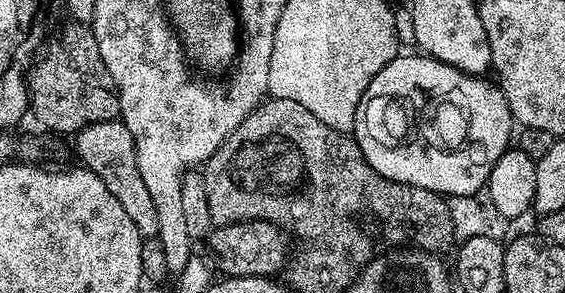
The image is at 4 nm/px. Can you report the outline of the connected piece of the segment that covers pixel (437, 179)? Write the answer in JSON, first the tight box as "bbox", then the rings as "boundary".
{"bbox":[351,53,515,198],"boundary":[[[402,53],[386,64],[371,80],[369,87],[366,88],[363,104],[357,107],[357,118],[353,121],[353,129],[351,131],[353,141],[361,149],[361,155],[367,160],[367,164],[371,164],[371,168],[375,168],[375,172],[379,172],[379,176],[387,176],[387,180],[411,184],[415,188],[427,188],[431,192],[448,196],[449,198],[480,195],[486,189],[491,176],[491,168],[495,168],[499,156],[503,156],[505,151],[510,149],[511,139],[515,134],[513,114],[509,111],[509,105],[503,96],[500,86],[494,84],[490,79],[489,83],[488,77],[468,74],[451,64],[443,64],[437,58],[422,56],[420,53],[417,53],[418,55],[404,54]]]}

